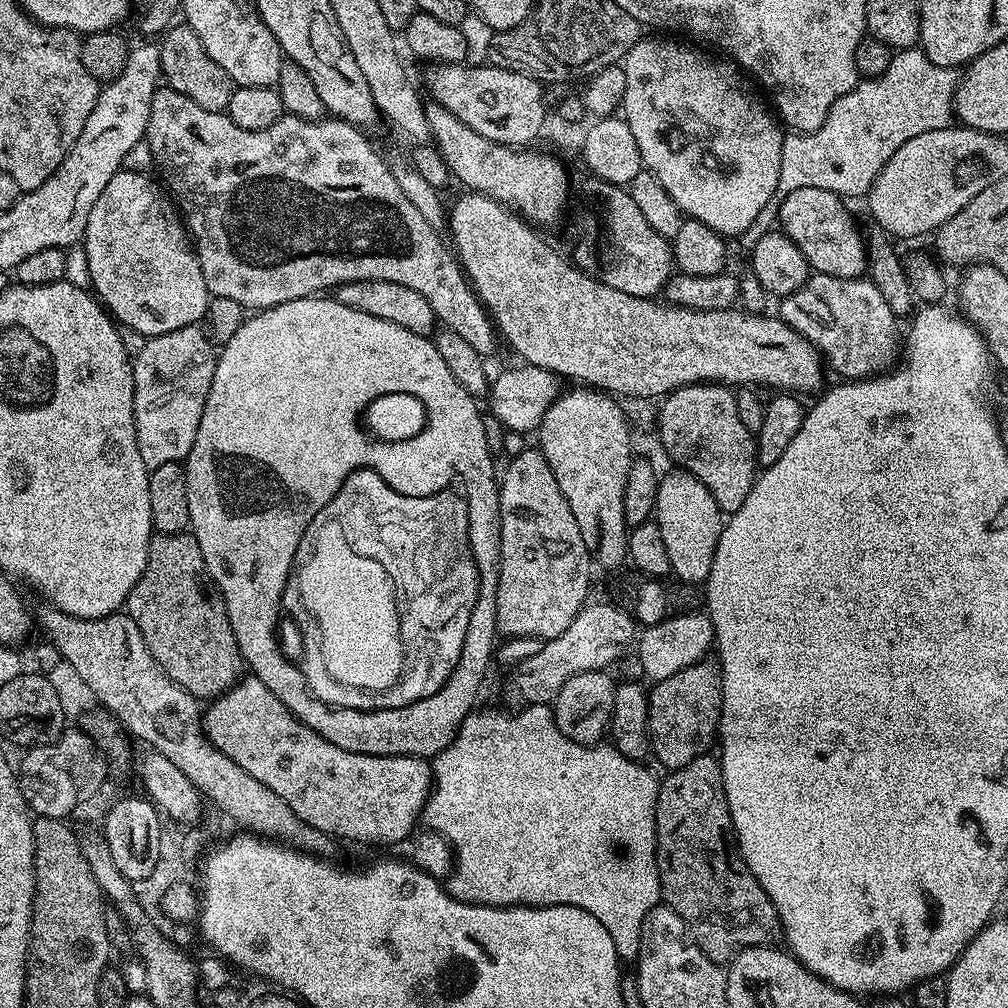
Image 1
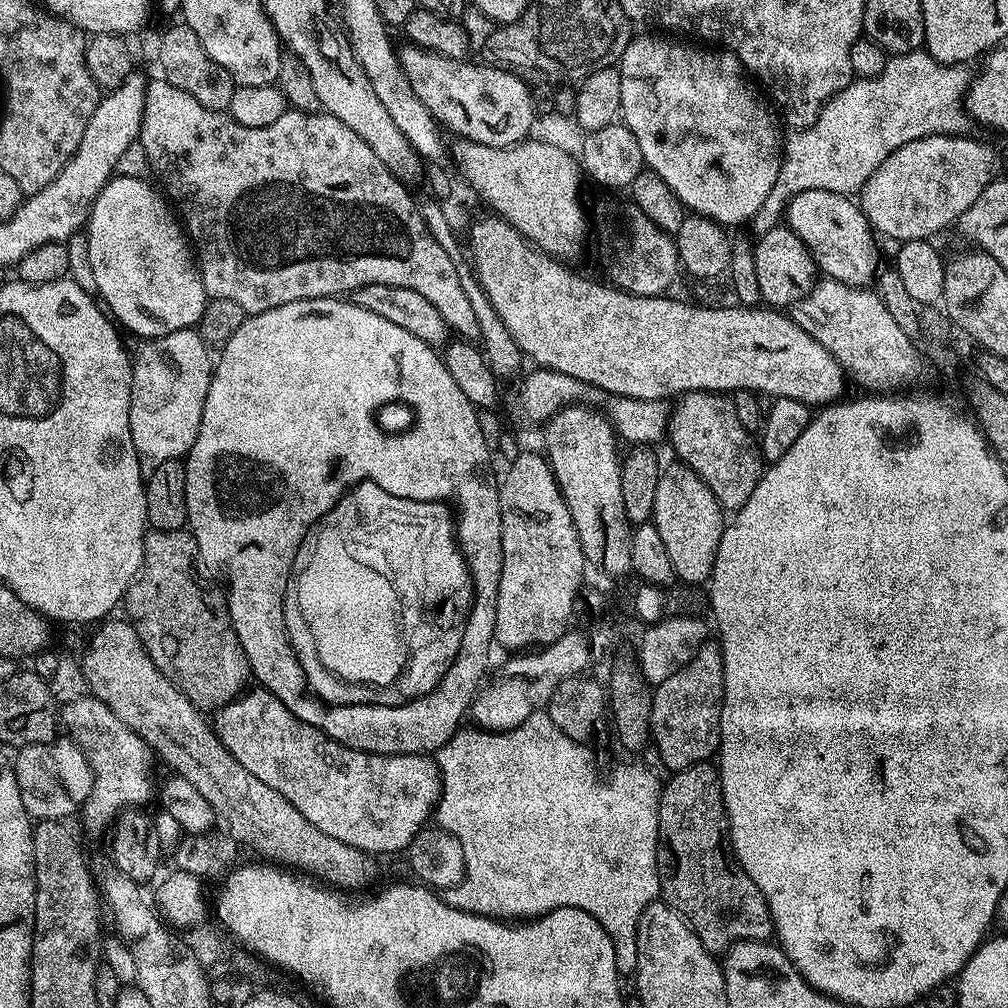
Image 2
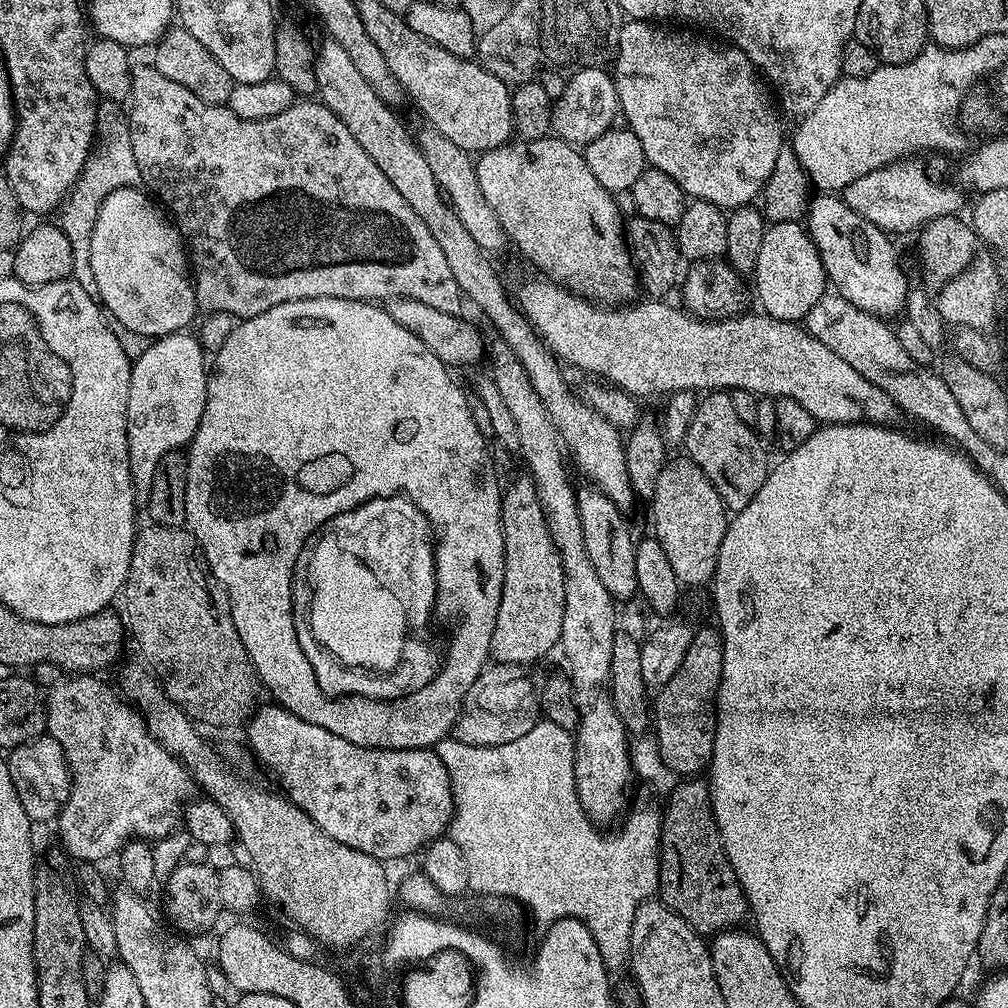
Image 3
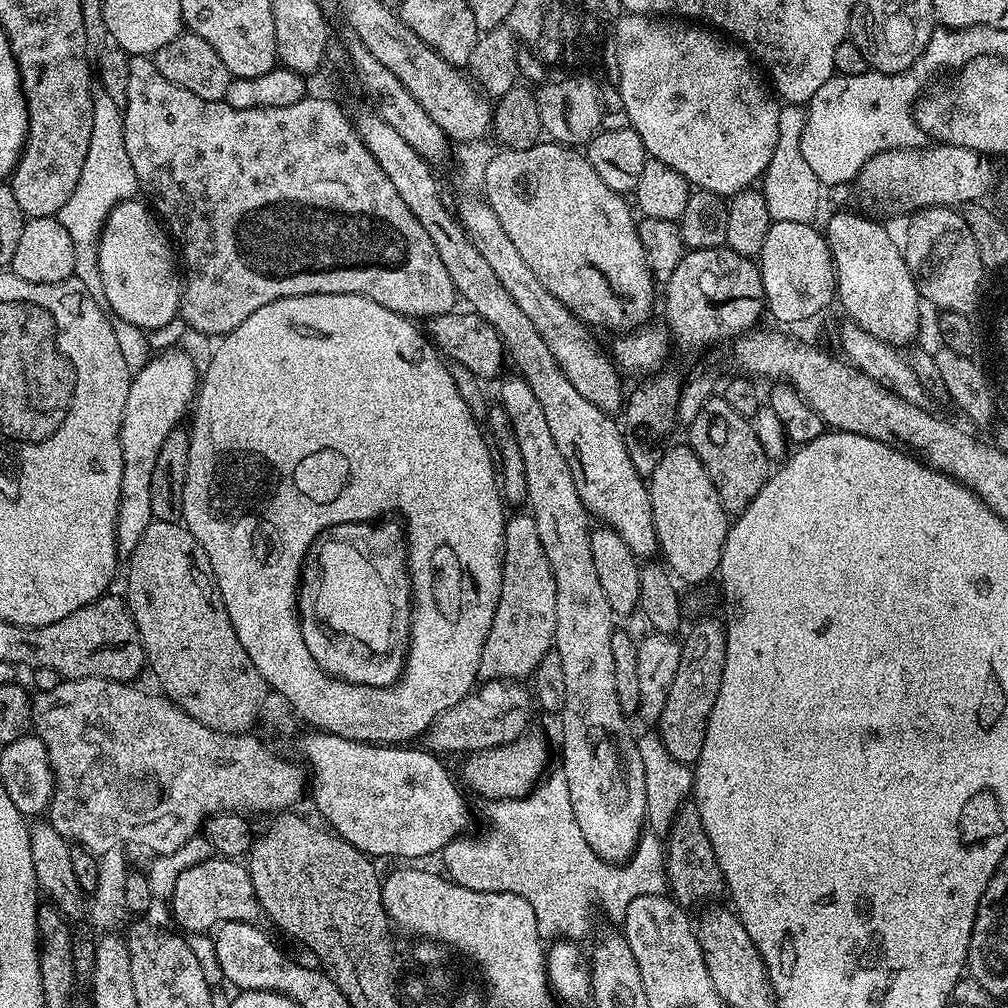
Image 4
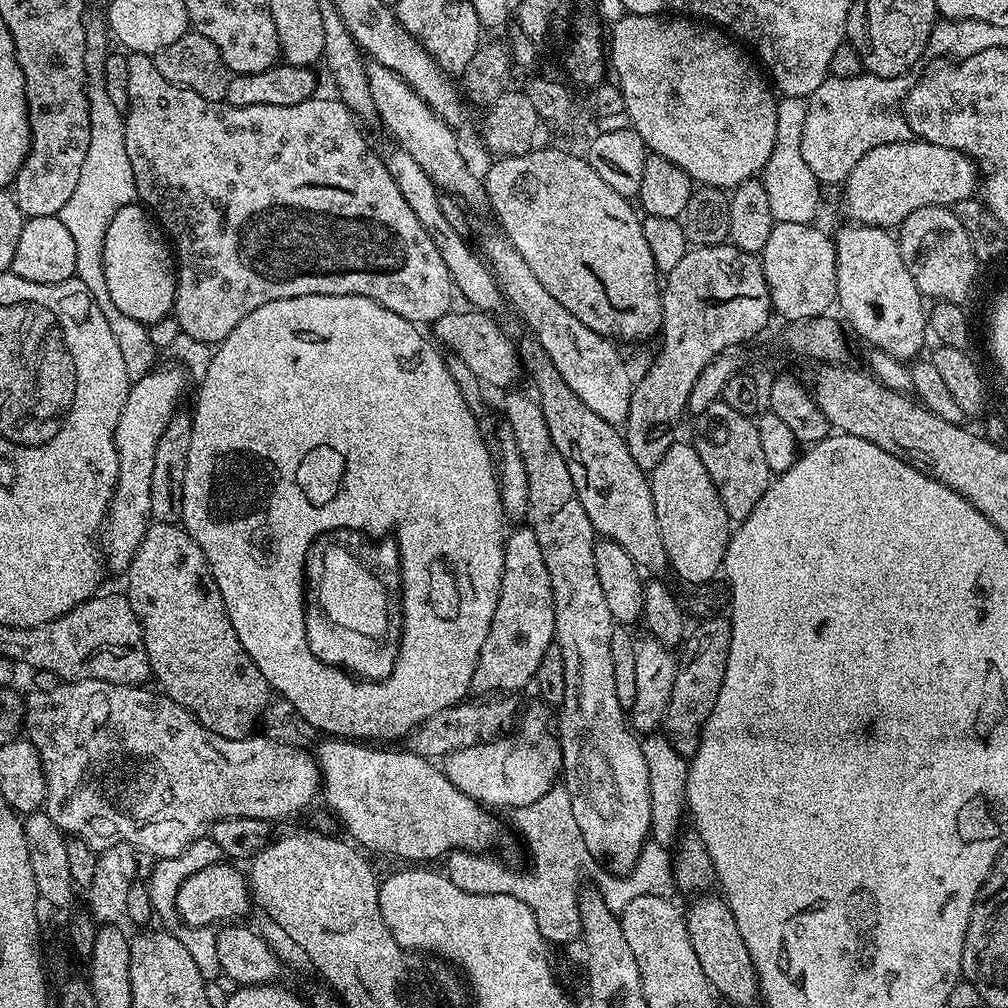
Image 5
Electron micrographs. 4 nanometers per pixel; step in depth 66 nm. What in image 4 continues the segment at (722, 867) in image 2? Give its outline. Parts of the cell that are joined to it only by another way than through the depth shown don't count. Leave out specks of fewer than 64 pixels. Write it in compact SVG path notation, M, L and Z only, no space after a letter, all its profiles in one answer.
M685 802L677 810L663 845L666 888L671 899L681 908L692 910L695 904L708 904L711 900L718 899L720 895L722 897L725 895L724 871L714 858L714 850L710 846L710 838L706 838L702 814L698 814L696 803Z

